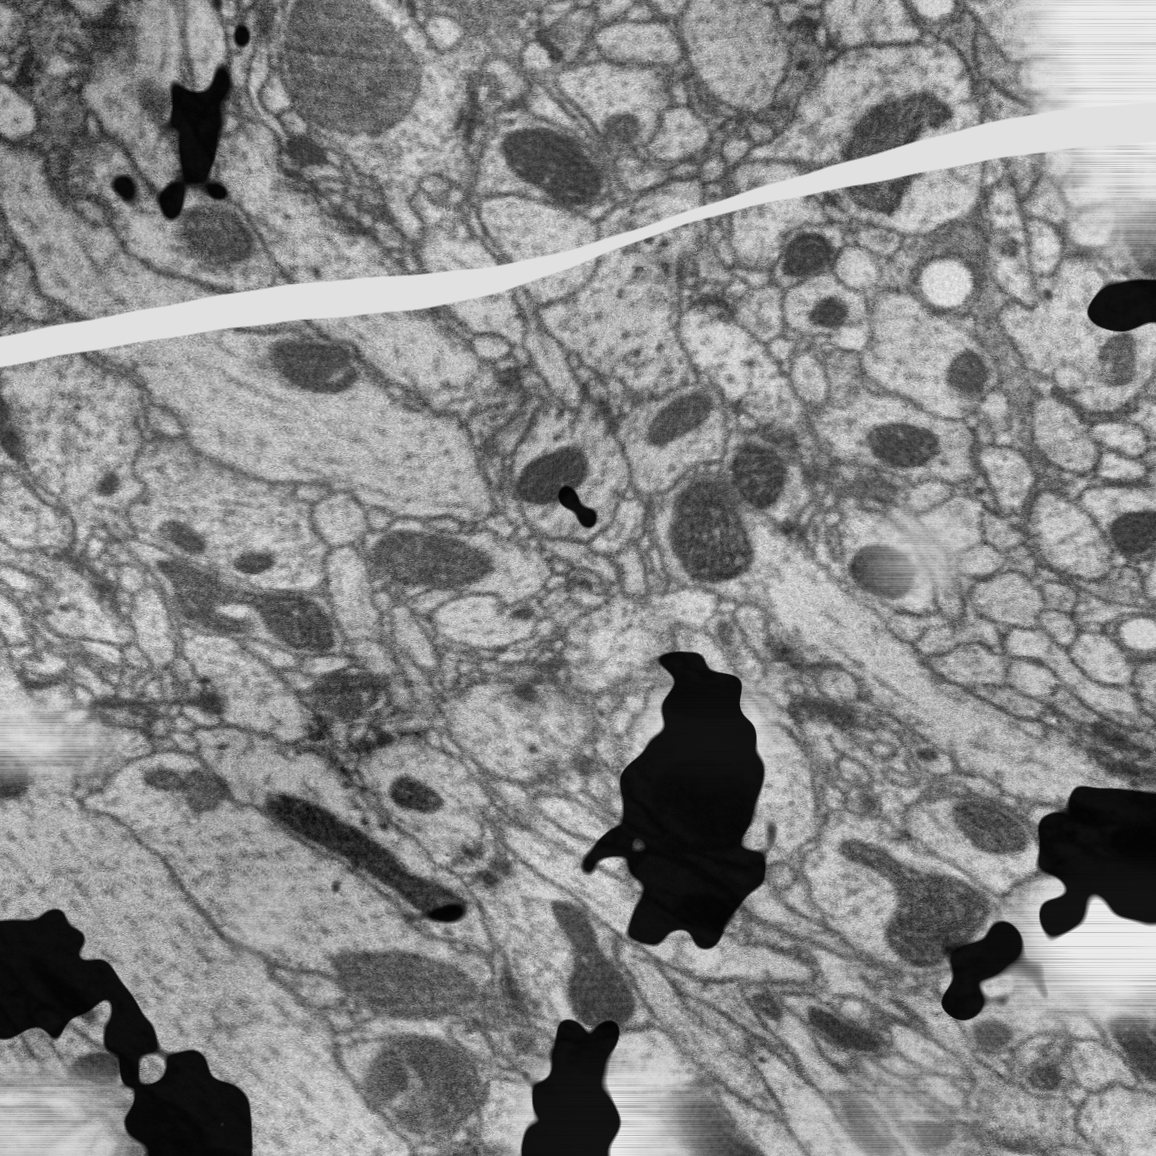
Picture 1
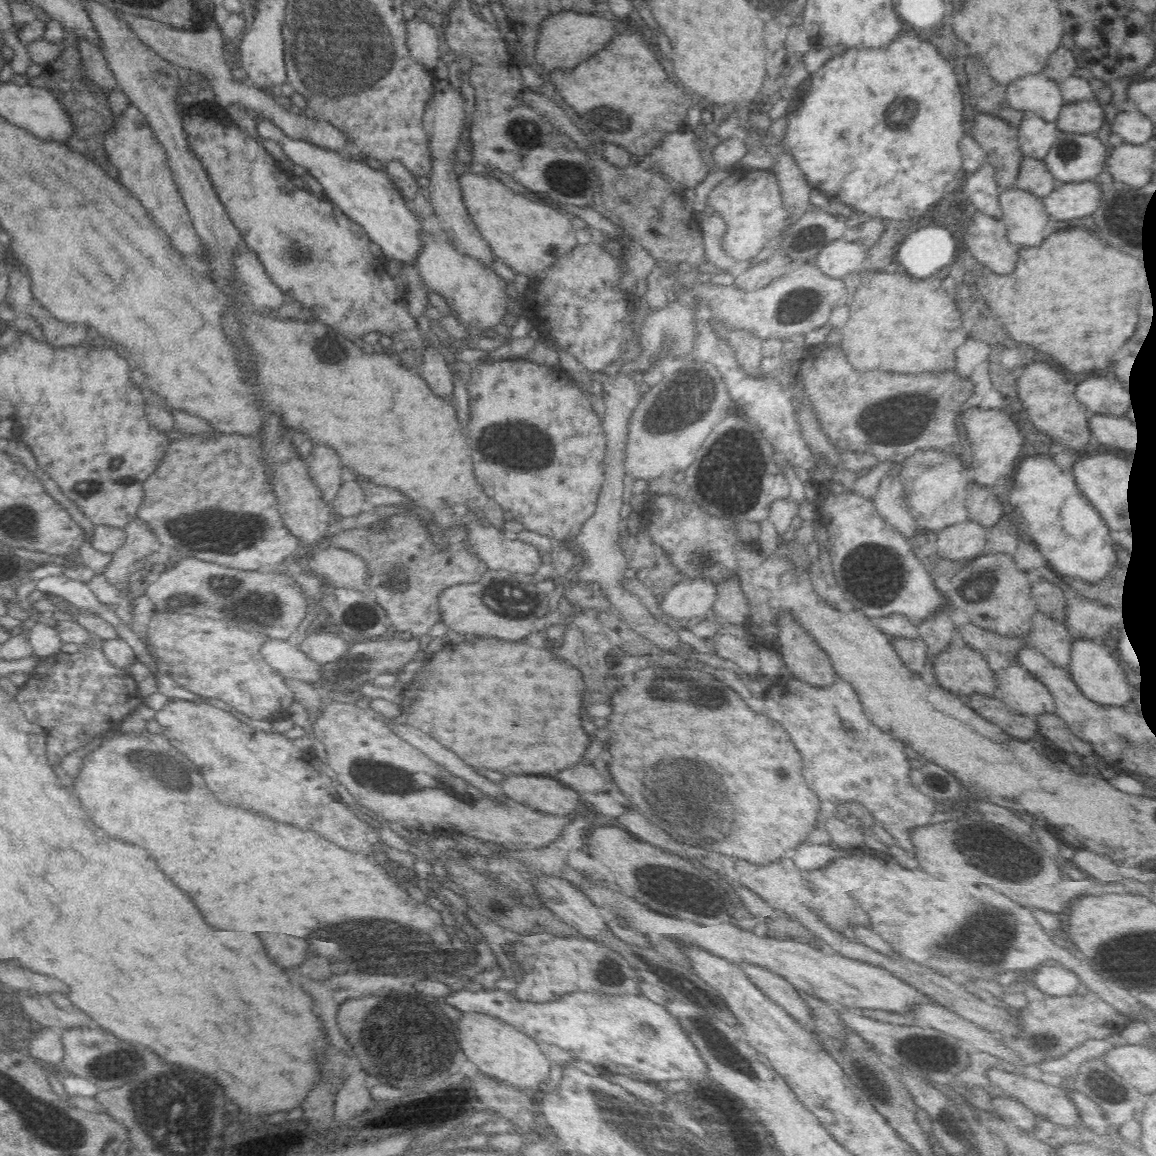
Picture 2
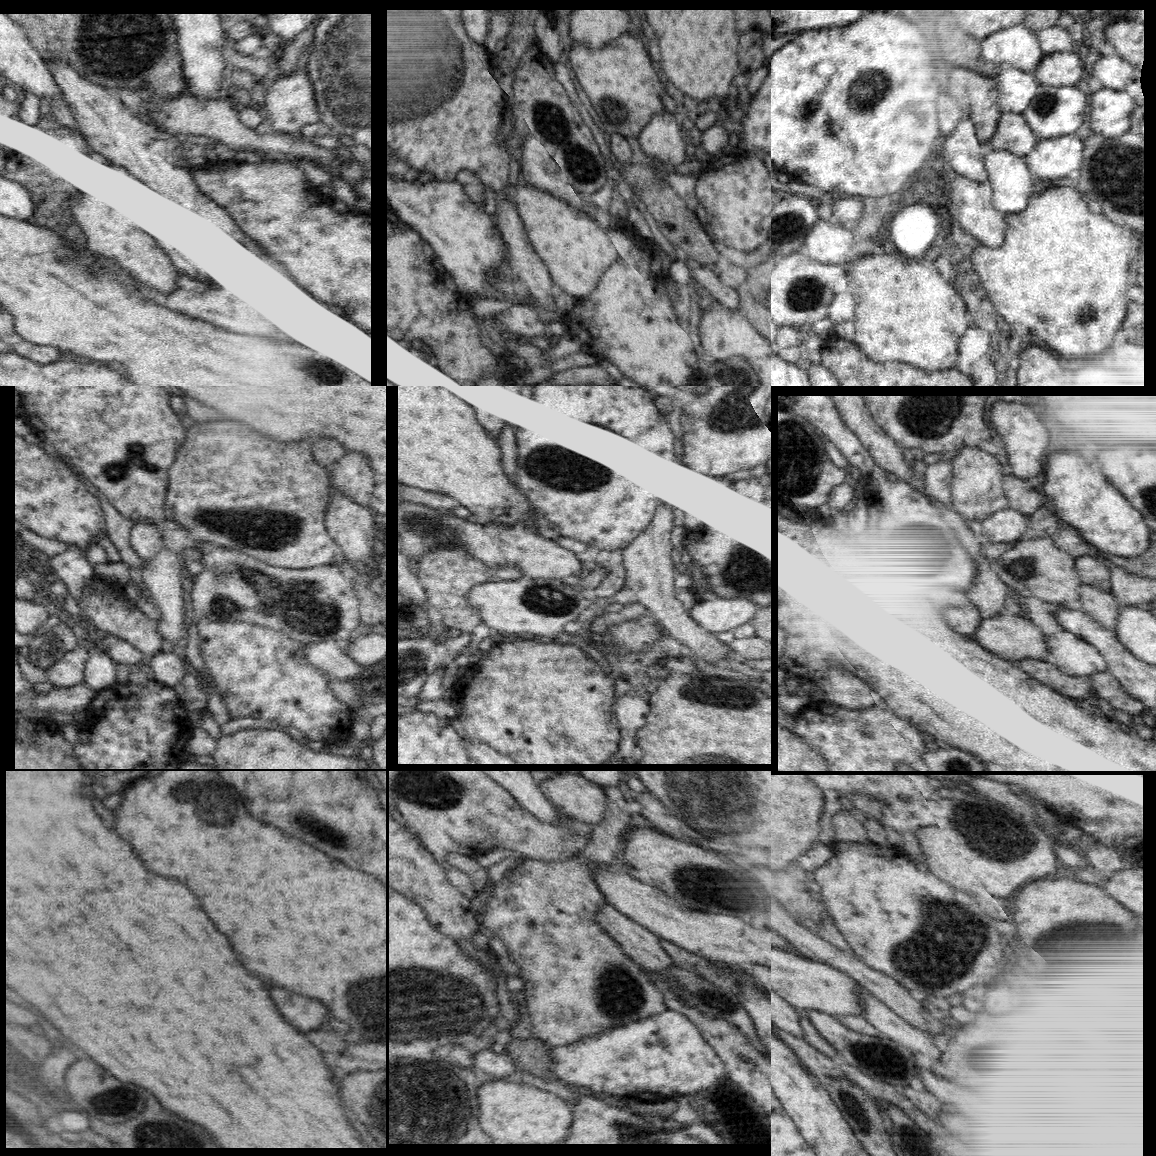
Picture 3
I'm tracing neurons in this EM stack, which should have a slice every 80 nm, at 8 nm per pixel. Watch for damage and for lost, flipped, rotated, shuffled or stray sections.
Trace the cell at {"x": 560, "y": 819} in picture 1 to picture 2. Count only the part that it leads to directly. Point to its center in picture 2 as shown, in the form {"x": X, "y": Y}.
{"x": 543, "y": 793}

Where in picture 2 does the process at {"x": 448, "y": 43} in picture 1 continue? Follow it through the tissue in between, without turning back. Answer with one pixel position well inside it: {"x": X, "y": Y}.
{"x": 423, "y": 42}

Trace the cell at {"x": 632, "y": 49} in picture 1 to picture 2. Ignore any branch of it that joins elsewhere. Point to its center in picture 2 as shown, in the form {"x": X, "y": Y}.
{"x": 571, "y": 36}

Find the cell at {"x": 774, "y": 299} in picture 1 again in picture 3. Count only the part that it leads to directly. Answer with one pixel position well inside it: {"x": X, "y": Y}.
{"x": 768, "y": 323}

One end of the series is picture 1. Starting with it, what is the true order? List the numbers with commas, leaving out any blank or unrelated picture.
1, 3, 2

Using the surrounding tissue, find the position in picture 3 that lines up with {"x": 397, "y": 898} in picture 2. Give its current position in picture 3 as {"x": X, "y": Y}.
{"x": 443, "y": 940}

